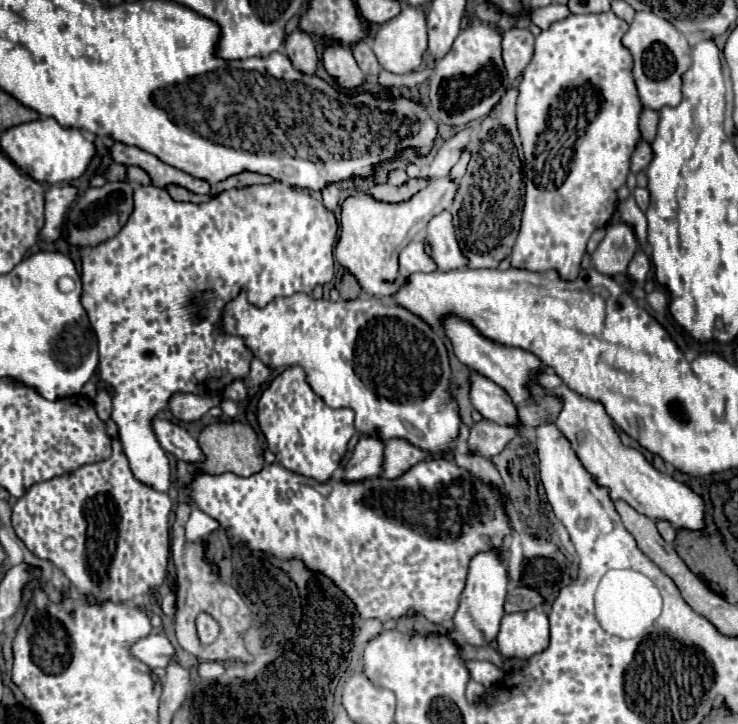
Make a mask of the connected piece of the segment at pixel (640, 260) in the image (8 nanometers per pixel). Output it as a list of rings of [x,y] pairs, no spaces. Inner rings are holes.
[[[637,250],[633,260],[629,262],[629,268],[627,268],[627,274],[635,280],[635,282],[645,282],[645,276],[651,268],[651,262],[647,258],[647,254],[643,250]]]

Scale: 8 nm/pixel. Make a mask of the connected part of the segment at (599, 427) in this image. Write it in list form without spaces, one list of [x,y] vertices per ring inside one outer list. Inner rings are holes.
[[[543,372],[539,376],[539,384],[555,396],[563,398],[563,410],[557,416],[559,430],[567,436],[567,440],[573,444],[577,456],[585,464],[585,468],[597,478],[599,484],[611,488],[613,500],[625,500],[629,506],[633,506],[637,512],[649,516],[651,520],[669,520],[675,528],[701,528],[705,524],[703,512],[705,502],[701,496],[697,496],[691,488],[685,484],[673,480],[669,474],[657,472],[639,450],[623,446],[619,440],[619,434],[613,426],[613,420],[605,412],[601,402],[589,400],[577,392],[573,392],[563,380],[553,372]]]

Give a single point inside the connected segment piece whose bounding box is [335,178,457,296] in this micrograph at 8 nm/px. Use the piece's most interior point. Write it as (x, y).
(372, 234)

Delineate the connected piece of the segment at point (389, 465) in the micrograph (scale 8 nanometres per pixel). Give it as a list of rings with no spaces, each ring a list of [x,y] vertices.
[[[387,440],[385,446],[385,464],[383,474],[385,478],[397,478],[407,472],[413,464],[427,458],[427,452],[409,444],[407,440]]]

